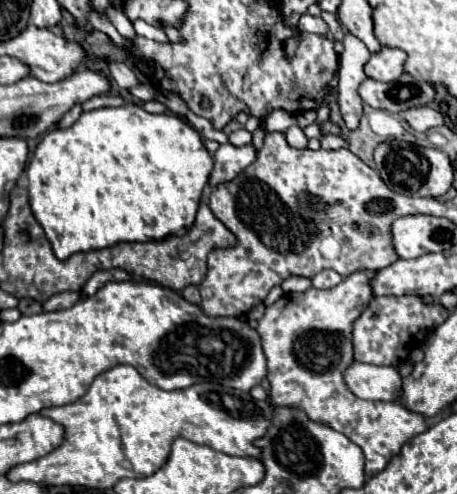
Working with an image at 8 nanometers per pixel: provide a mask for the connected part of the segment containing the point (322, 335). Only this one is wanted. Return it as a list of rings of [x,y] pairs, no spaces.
[[[362,270],[352,272],[342,280],[342,284],[318,290],[308,288],[306,292],[290,292],[284,294],[278,302],[266,308],[264,316],[258,322],[258,332],[262,336],[262,348],[268,358],[268,380],[270,380],[270,400],[276,406],[288,406],[288,408],[302,408],[306,416],[314,422],[322,422],[330,426],[336,432],[342,432],[348,436],[354,444],[358,444],[366,456],[366,476],[372,478],[378,472],[386,468],[386,464],[400,452],[402,444],[414,438],[416,434],[422,434],[428,430],[426,418],[422,414],[416,414],[408,410],[406,406],[398,402],[370,402],[354,396],[350,388],[346,386],[344,372],[354,362],[354,350],[352,350],[352,330],[354,320],[366,310],[366,304],[374,300],[370,280],[376,276],[376,270]]]

